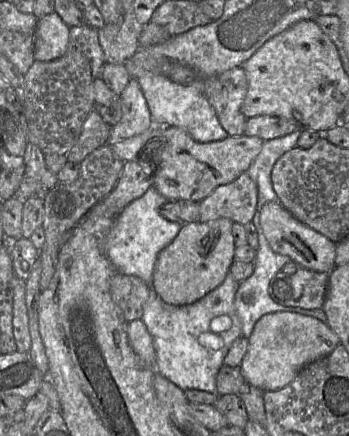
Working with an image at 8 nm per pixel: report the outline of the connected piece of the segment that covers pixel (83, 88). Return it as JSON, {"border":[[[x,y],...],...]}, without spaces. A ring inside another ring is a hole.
{"border":[[[87,24],[71,26],[69,43],[65,54],[51,61],[35,60],[24,77],[23,109],[27,122],[28,141],[36,144],[44,154],[59,153],[66,156],[77,142],[83,124],[93,110],[95,79],[101,77],[105,57],[101,48],[97,30]]]}

